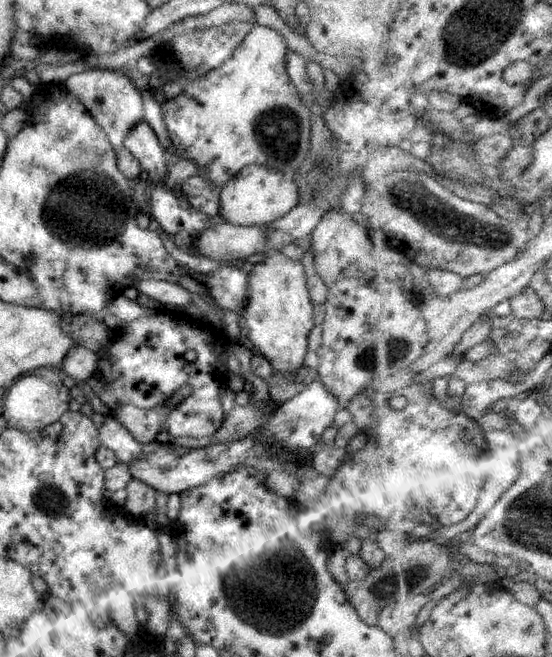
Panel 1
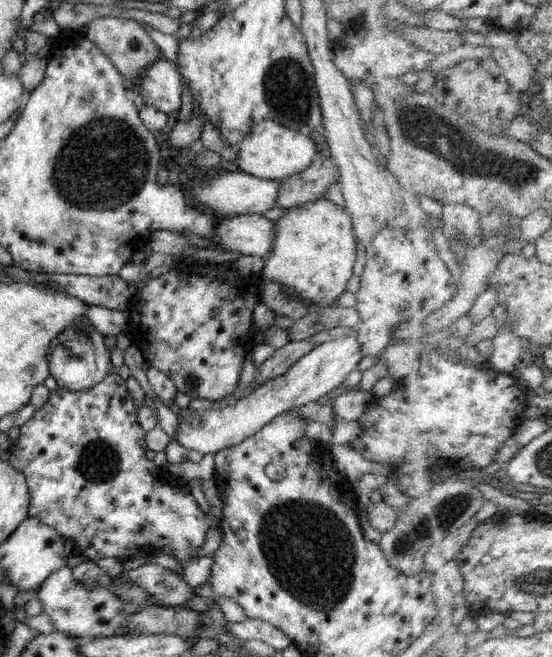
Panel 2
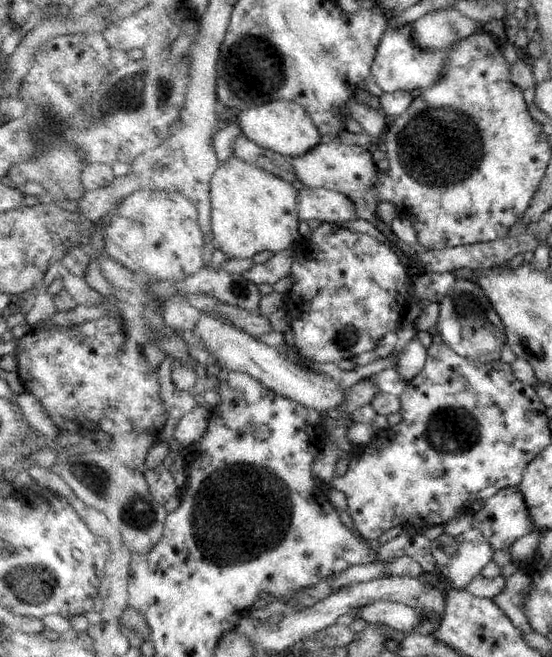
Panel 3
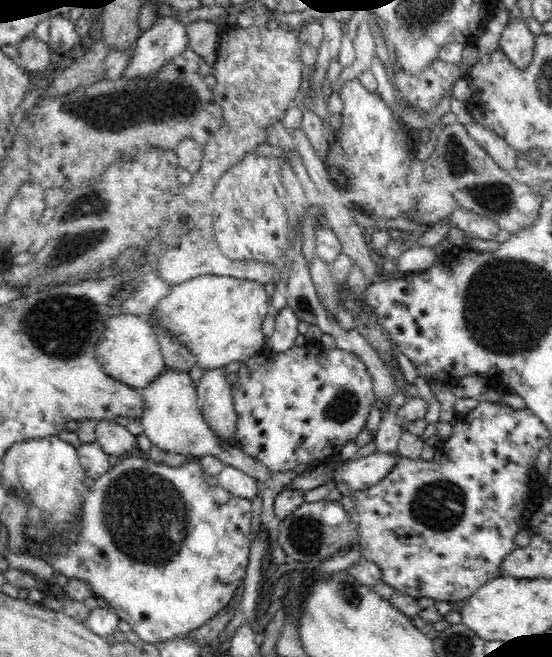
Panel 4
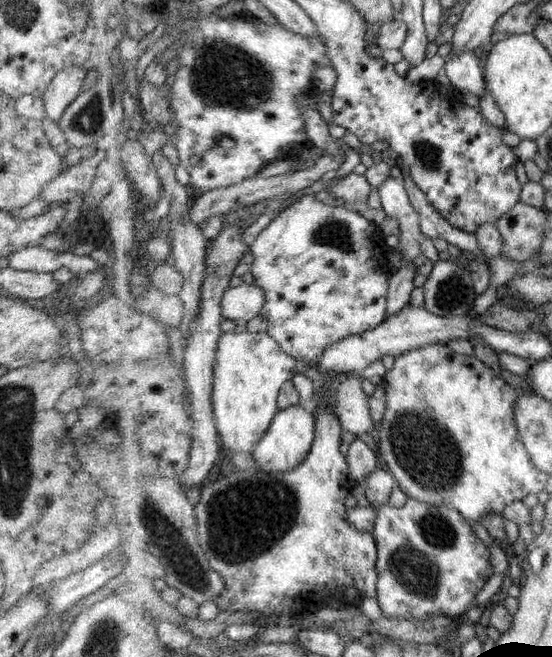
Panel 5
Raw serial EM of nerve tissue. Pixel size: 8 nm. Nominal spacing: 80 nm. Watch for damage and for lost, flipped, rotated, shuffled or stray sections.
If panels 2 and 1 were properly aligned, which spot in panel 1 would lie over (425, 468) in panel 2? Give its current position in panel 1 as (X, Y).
(403, 520)

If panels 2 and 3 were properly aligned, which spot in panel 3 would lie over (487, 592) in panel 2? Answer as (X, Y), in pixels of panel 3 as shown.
(78, 593)

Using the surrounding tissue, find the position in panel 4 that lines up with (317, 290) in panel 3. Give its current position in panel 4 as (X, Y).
(301, 378)

